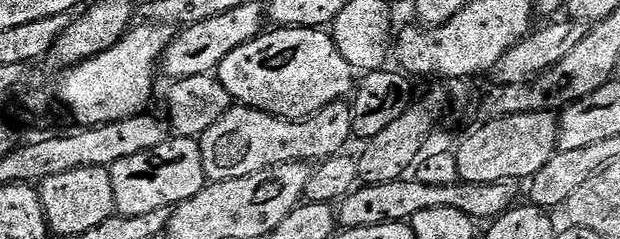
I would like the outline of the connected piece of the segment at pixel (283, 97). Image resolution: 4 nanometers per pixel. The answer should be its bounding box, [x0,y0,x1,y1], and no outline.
[218,28,354,120]

